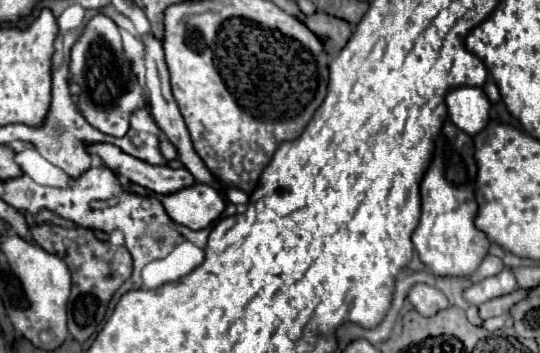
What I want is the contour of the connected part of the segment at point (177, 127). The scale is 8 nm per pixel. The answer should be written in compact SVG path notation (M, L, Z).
M151 37L147 43L145 43L145 67L147 67L147 89L149 89L149 109L151 109L151 115L155 119L155 123L159 125L161 133L177 147L179 151L179 159L181 163L193 173L193 177L199 181L199 183L207 183L207 185L213 185L217 187L217 191L221 191L217 179L213 177L213 173L205 167L205 163L201 161L201 157L195 153L193 145L191 145L191 137L189 137L189 131L185 127L185 121L179 113L179 107L171 95L171 87L169 87L169 71L167 71L167 63L165 63L165 55L163 55L163 47L161 43Z

